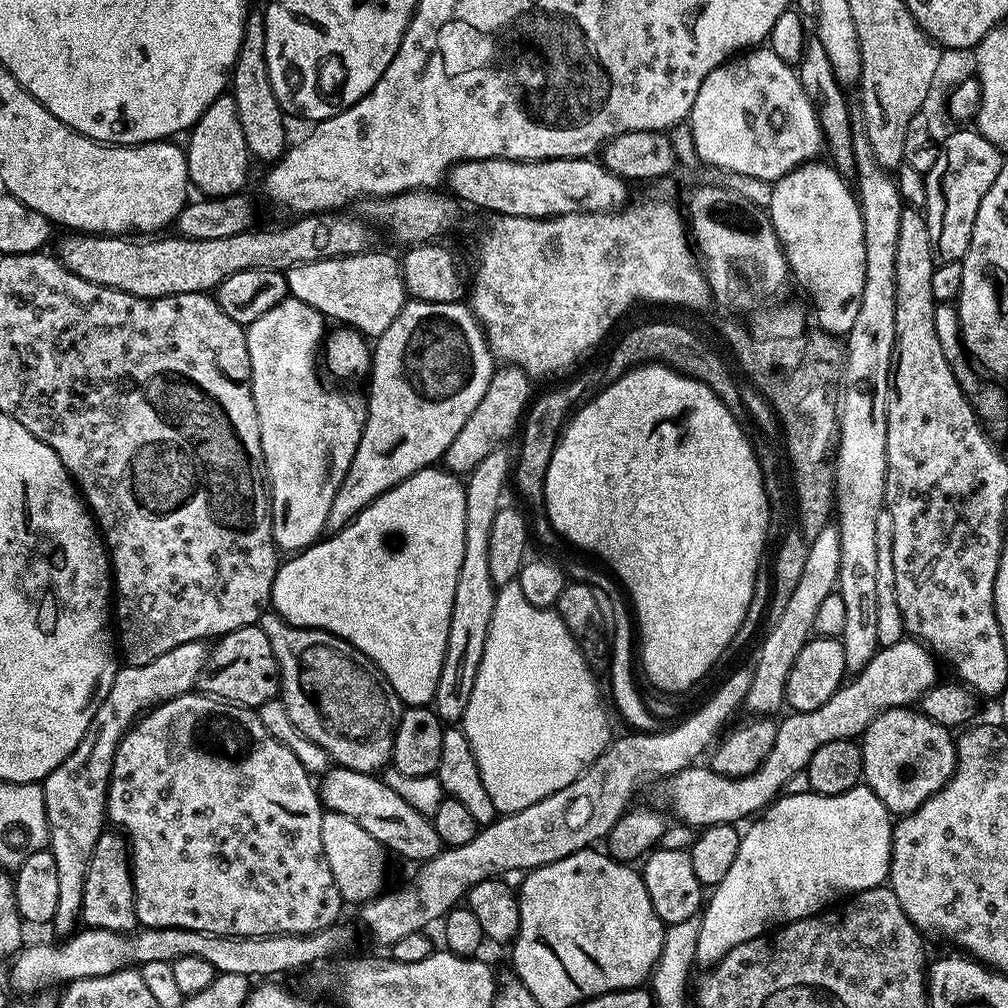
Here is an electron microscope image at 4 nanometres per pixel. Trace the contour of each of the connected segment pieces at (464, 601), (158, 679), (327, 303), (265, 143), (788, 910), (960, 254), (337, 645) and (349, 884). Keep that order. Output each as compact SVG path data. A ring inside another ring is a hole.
M497 450L482 458L467 473L464 493L466 494L466 534L462 566L458 570L458 582L454 590L454 606L450 614L450 630L446 642L446 654L442 662L442 674L438 678L438 690L431 707L436 717L448 726L463 721L466 706L470 706L470 694L474 694L474 682L478 678L478 666L482 662L484 643L492 621L496 601L497 585L490 578L490 526L494 526L494 514L502 507L500 491L510 480L510 458L504 450Z
M201 641L186 642L182 646L174 646L162 658L154 658L154 662L146 662L146 666L124 666L117 671L114 686L110 686L110 694L98 706L86 734L82 734L82 742L74 746L74 750L56 769L42 782L44 790L44 809L48 815L48 843L54 866L58 866L58 910L54 914L51 927L56 928L60 938L67 937L77 931L81 919L82 898L86 886L86 874L90 866L90 858L94 854L94 846L98 846L98 838L106 831L106 813L108 811L108 784L112 781L112 760L120 745L120 739L128 733L128 729L136 723L141 714L147 713L158 704L164 704L179 696L187 696L196 688L196 678L199 676L204 657L205 645Z
M372 251L295 264L286 272L291 299L306 302L306 306L318 310L329 321L340 320L336 322L355 328L365 337L379 338L404 309L406 293L397 257Z
M253 11L244 22L242 46L238 46L238 58L230 77L230 94L236 103L238 122L242 122L242 134L253 157L275 162L284 155L289 143L288 132L284 129L286 113L280 107L270 82L270 70L266 62L266 26L264 12ZM285 143L285 144L284 144Z
M857 786L833 796L819 796L811 790L793 796L781 795L748 826L748 832L746 828L741 835L734 866L730 866L726 878L711 889L702 908L696 964L704 970L715 968L734 946L742 946L742 942L750 942L785 924L817 915L855 893L879 888L888 878L894 820L886 805L867 786Z
M975 130L952 132L939 145L940 153L925 175L926 200L922 209L930 230L930 242L937 261L963 261L970 246L974 218L986 190L998 178L1002 153Z
M275 610L265 612L258 627L264 631L266 638L270 638L274 658L280 663L278 696L284 701L286 714L293 726L303 736L310 738L310 742L322 746L322 750L326 750L328 757L339 767L379 773L391 761L398 716L395 711L392 713L392 704L397 703L396 694L387 680L376 671L375 662L342 638L317 628L296 628L288 624Z
M324 812L322 818L322 846L324 847L324 857L328 860L330 870L334 874L334 882L340 891L341 901L353 900L356 906L365 902L375 900L381 895L384 884L384 856L386 850L358 826L346 814L337 812Z

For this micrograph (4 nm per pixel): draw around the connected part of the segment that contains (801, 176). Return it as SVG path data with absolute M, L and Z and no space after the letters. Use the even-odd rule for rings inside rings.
M805 162L773 183L773 197L766 209L768 217L784 249L791 275L808 291L812 308L816 311L816 324L823 332L843 337L854 326L858 306L862 306L862 286L866 274L866 246L862 238L862 214L849 181L831 163Z

